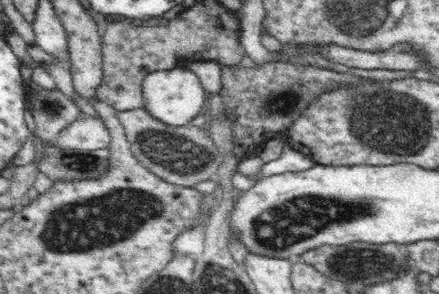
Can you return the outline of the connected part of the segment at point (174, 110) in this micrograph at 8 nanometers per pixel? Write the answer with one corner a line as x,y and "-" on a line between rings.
183,65
148,74
141,84
141,92
143,108
165,124
185,126
200,114
206,114
209,93
203,87
201,78

